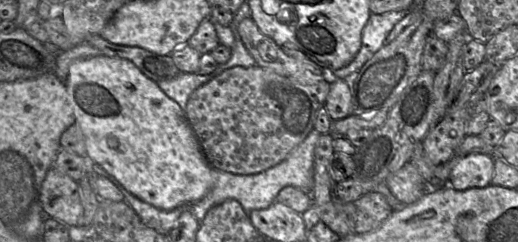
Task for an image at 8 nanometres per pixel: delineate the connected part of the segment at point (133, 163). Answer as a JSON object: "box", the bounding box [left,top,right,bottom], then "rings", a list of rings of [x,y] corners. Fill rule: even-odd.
{"box":[65,55,212,210],"rings":[[[105,55],[75,60],[70,64],[65,86],[76,124],[85,136],[88,156],[133,195],[159,209],[172,210],[203,199],[212,189],[212,166],[186,117],[186,111],[133,62]],[[112,138],[118,140],[117,146],[111,145]]]}

